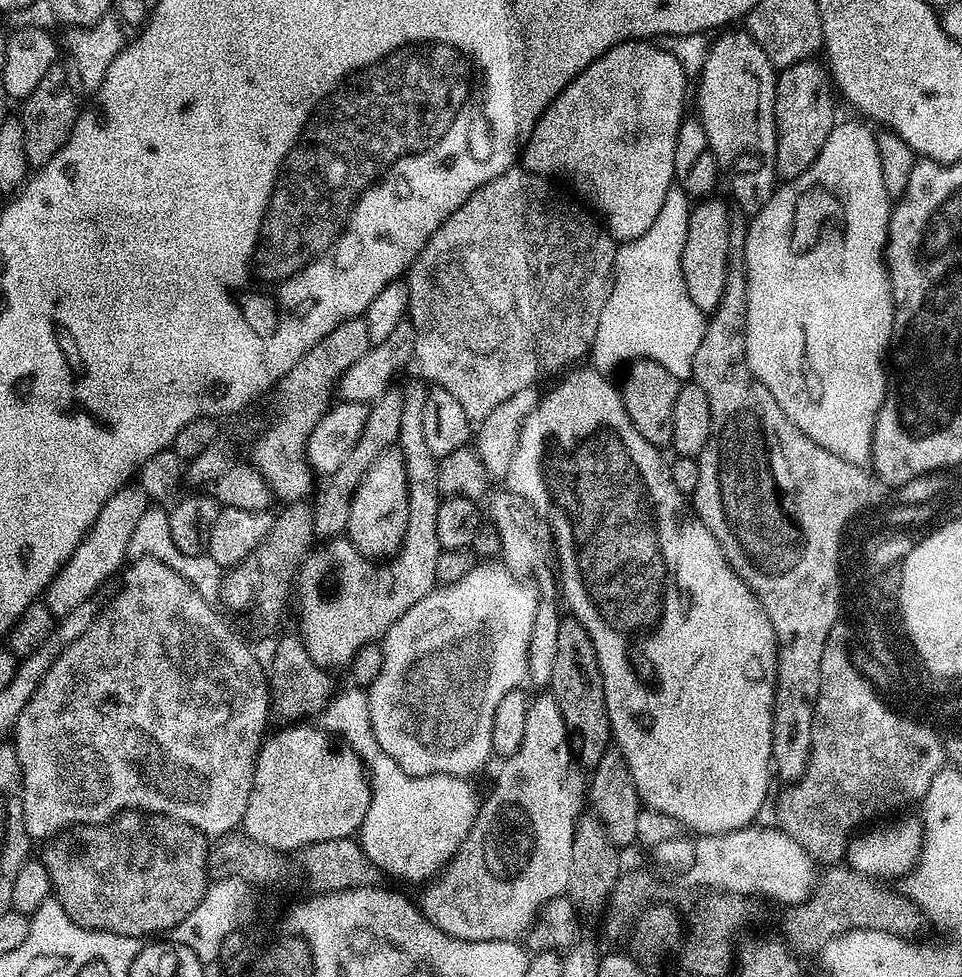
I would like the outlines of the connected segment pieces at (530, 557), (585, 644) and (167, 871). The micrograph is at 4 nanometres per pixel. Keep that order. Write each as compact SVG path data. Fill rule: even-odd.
M511 490L503 491L493 491L486 500L487 519L496 527L500 539L502 563L517 578L523 577L523 572L532 572L531 579L539 595L544 598L555 597L555 592L556 595L558 592L558 580L554 575L553 565L552 568L548 565L548 556L550 560L554 552L553 541L549 539L548 524L536 513L534 506L526 502L526 498L514 494Z
M571 614L565 615L558 626L558 655L554 662L550 691L552 697L558 702L558 710L562 710L562 718L566 722L568 743L572 745L573 756L585 769L595 768L598 762L602 762L602 754L610 751L610 745L613 743L612 724L608 720L604 683L594 650L594 642L590 638L590 634L586 634L586 626L582 626L582 622L578 622L576 617Z
M129 810L106 824L77 824L65 828L63 832L57 832L43 845L44 853L42 859L46 866L46 874L50 874L52 883L52 896L62 906L62 910L78 926L87 928L89 932L113 932L119 936L135 936L137 938L152 938L155 932L171 933L173 928L202 902L210 883L208 874L208 849L210 847L209 837L200 832L194 826L182 823L181 820L171 820L169 816L157 816L151 812Z

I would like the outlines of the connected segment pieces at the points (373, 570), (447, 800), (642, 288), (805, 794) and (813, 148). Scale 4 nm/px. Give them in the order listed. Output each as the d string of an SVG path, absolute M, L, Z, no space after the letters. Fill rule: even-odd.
M423 383L403 385L404 405L400 422L399 447L404 454L404 465L408 471L408 529L404 535L404 544L395 556L377 562L375 559L361 556L347 538L328 538L320 549L309 551L300 564L294 581L294 604L300 611L300 629L298 635L304 641L304 649L319 668L325 670L347 669L352 663L354 654L362 650L362 646L383 641L390 626L414 606L432 589L437 587L434 569L438 567L441 554L438 542L438 506L441 494L438 490L438 457L430 454L430 446L426 446L426 434L422 427L422 406L426 406L426 388Z
M351 686L345 692L340 691L333 695L332 701L324 707L322 713L323 727L329 733L340 732L339 739L353 748L364 762L365 769L370 777L373 794L370 806L366 810L366 818L362 822L358 833L358 843L373 866L388 876L397 876L400 880L420 880L427 882L441 868L447 864L451 856L456 853L458 846L470 834L472 824L476 821L478 811L478 796L471 788L467 779L459 776L411 776L390 758L378 746L378 738L374 738L374 730L370 722L368 709L368 693L359 687Z
M673 186L670 190L666 190L666 202L662 202L662 210L658 210L658 218L654 218L654 223L650 225L650 230L646 230L646 234L642 234L633 240L625 240L616 249L616 273L612 279L612 289L610 290L610 298L606 302L606 306L602 310L602 318L598 318L598 330L596 337L590 349L590 364L595 371L605 374L612 374L615 368L623 369L625 365L634 360L653 360L658 362L658 366L666 366L666 370L670 370L670 374L674 374L674 378L678 378L681 382L692 380L692 367L694 366L694 353L698 350L698 345L702 342L702 334L704 333L704 325L706 323L705 313L698 310L698 306L694 306L694 302L690 302L690 294L686 294L686 282L682 278L682 250L686 246L686 226L690 222L690 198L678 187Z
M834 625L822 650L822 686L814 710L814 734L808 769L801 780L784 790L788 792L781 794L780 805L776 808L782 831L794 838L794 842L798 842L798 846L802 846L802 850L806 850L813 860L824 866L839 865L847 857L849 843L861 827L859 824L870 819L876 811L896 812L907 804L919 805L926 790L930 790L930 782L934 782L946 764L941 737L936 737L929 725L913 726L896 719L880 707L880 701L869 692L868 685L856 676L848 664L844 643L844 628Z
M815 59L800 60L788 68L779 69L776 78L776 174L784 182L798 179L816 161L838 120L836 104L832 101L834 88L830 83L830 73L823 63L816 63Z

